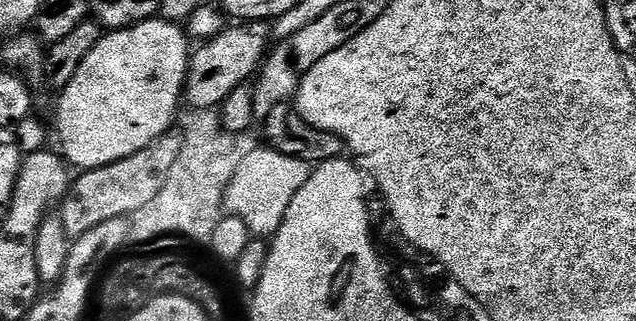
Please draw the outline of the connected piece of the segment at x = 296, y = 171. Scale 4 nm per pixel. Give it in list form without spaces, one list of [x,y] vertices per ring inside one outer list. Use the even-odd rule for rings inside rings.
[[[259,149],[246,156],[233,172],[232,180],[229,181],[228,188],[224,192],[223,206],[226,208],[227,214],[237,215],[244,221],[253,236],[271,237],[282,225],[282,221],[286,217],[286,209],[290,209],[290,201],[294,201],[298,189],[302,189],[302,185],[306,185],[309,174],[309,164],[303,158],[284,155],[278,150]]]

